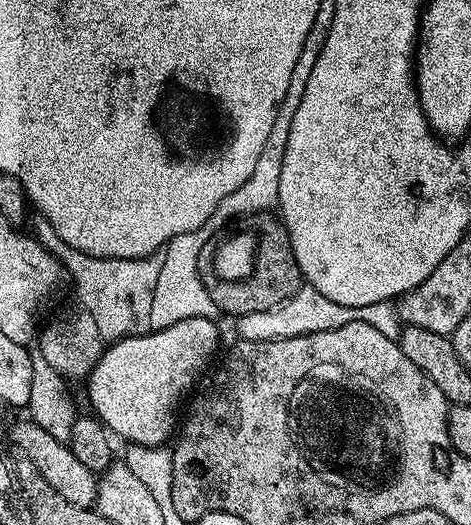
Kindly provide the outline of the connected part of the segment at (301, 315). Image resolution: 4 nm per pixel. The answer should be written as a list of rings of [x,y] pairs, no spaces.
[[[304,283],[299,291],[290,295],[284,303],[266,311],[254,311],[251,315],[242,315],[235,318],[236,337],[242,341],[277,341],[290,339],[307,333],[317,333],[327,329],[337,329],[351,321],[370,323],[382,331],[382,335],[396,339],[399,338],[402,322],[397,310],[387,301],[374,303],[366,307],[346,307],[342,303],[334,303],[334,299],[326,299],[313,285]]]

